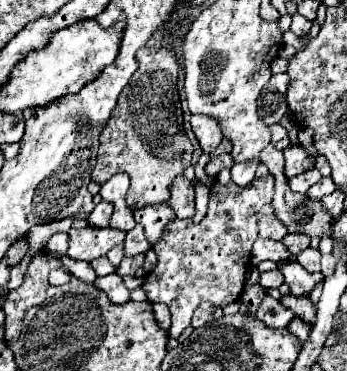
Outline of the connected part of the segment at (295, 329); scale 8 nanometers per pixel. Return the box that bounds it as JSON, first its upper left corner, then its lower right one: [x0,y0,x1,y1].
[286,316,310,344]

